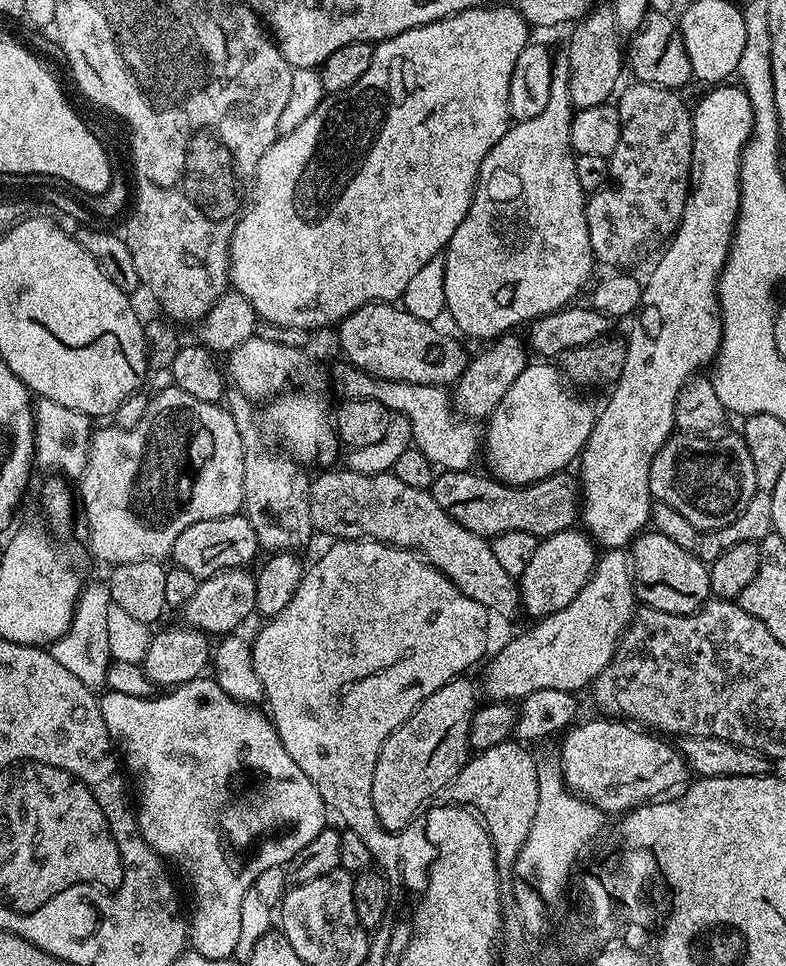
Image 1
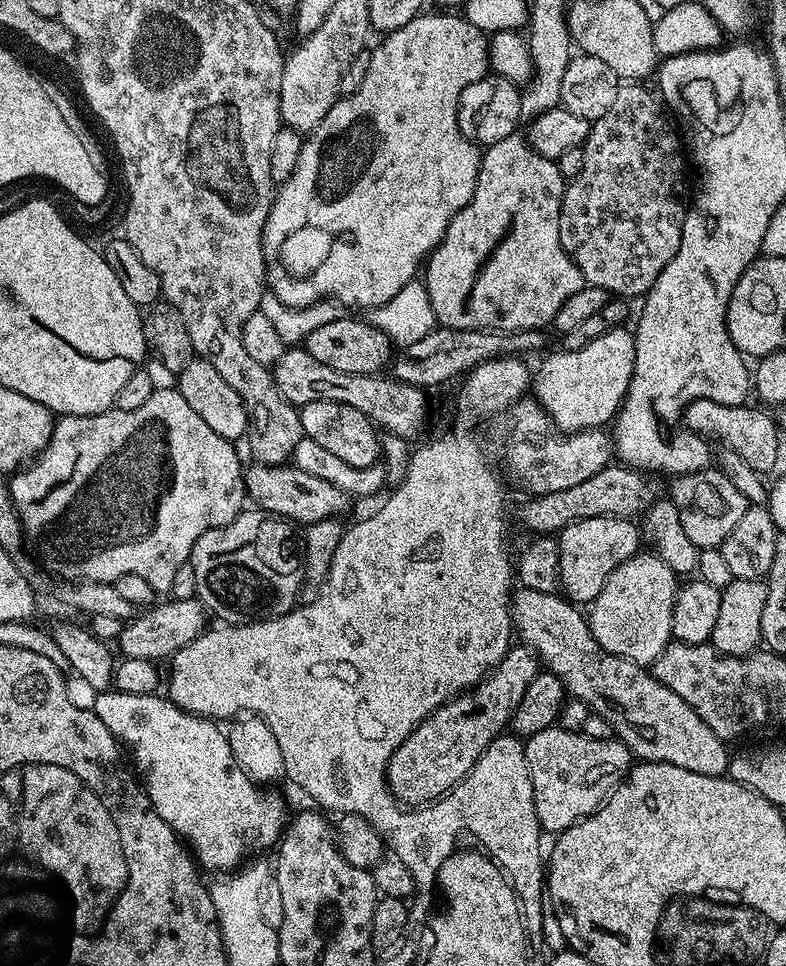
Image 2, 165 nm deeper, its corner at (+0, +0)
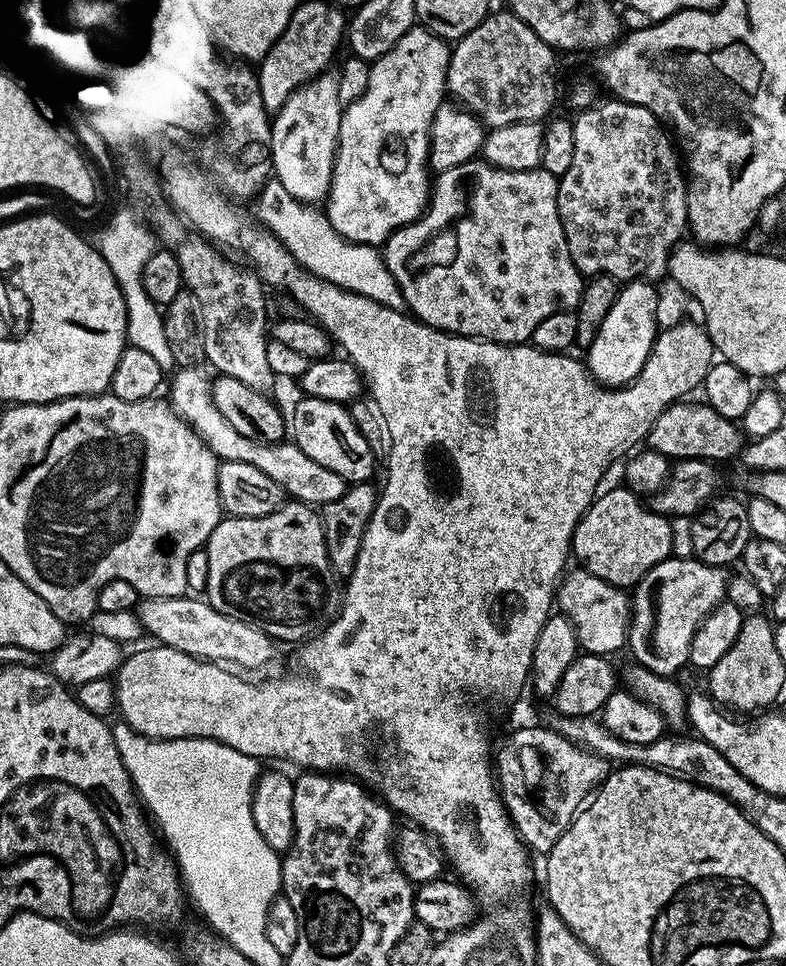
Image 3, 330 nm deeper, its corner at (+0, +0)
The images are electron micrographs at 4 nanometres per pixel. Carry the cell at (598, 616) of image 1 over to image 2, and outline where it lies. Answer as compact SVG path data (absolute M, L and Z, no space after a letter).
M644 550L622 562L608 578L602 587L602 592L590 603L586 612L586 619L594 638L607 652L626 656L629 660L641 666L651 666L666 650L666 646L673 639L672 615L674 602L678 591L678 573L662 558L651 551Z

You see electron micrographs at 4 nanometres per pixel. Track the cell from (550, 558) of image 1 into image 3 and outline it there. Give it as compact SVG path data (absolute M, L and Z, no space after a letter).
M619 486L601 491L592 505L588 507L588 513L579 520L572 535L573 555L580 560L579 567L610 582L614 586L628 590L640 583L644 576L658 562L669 559L672 552L672 524L667 516L658 514L637 493L627 486Z

